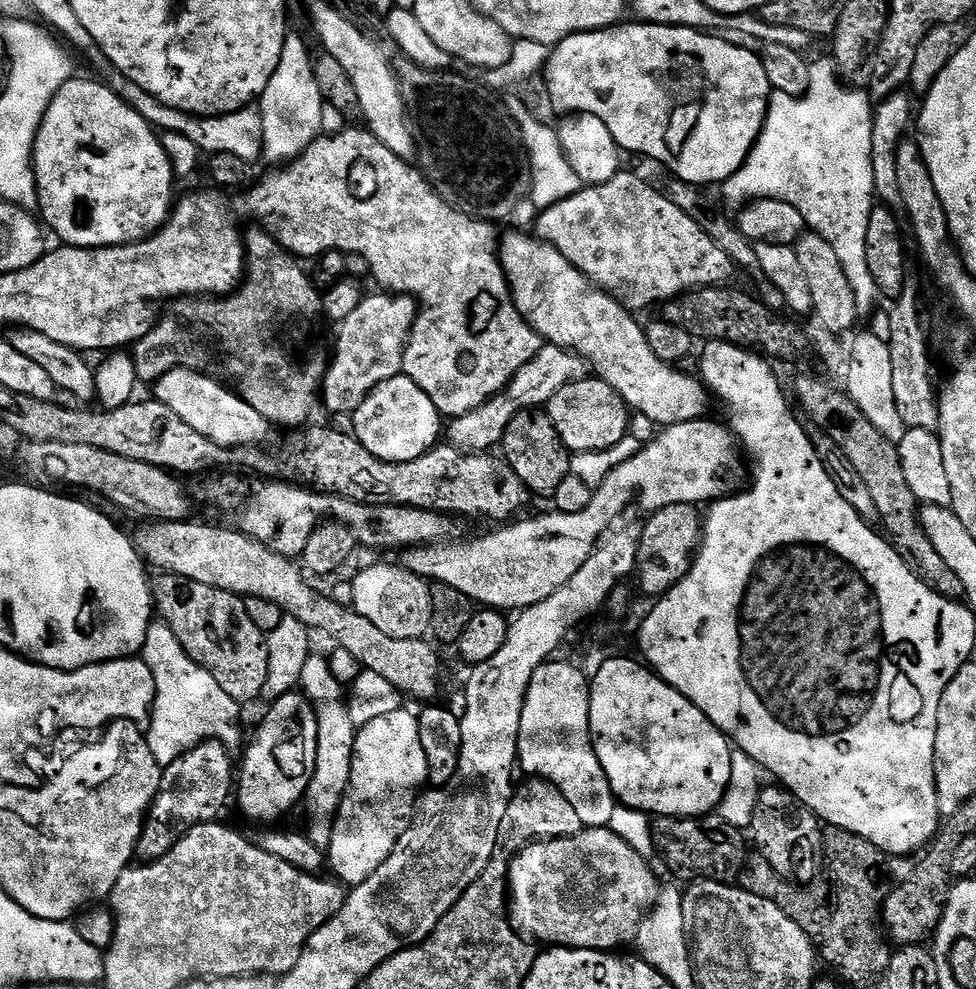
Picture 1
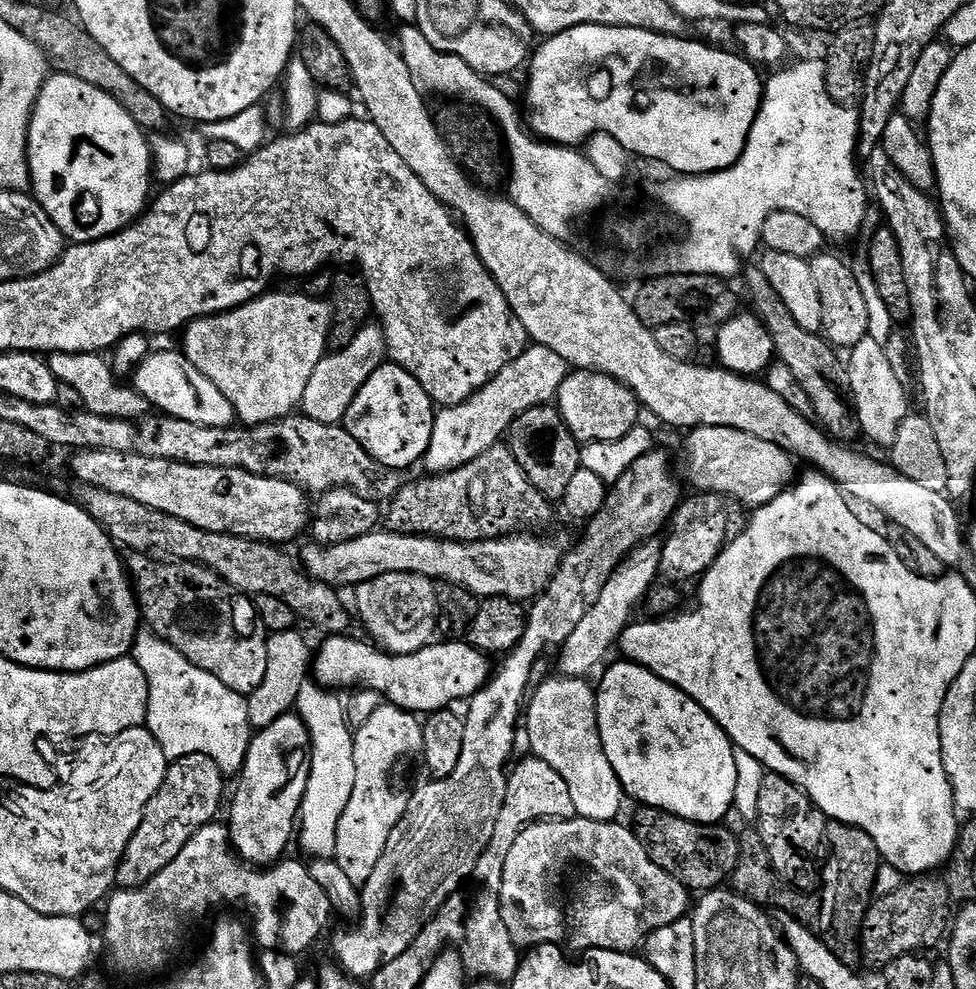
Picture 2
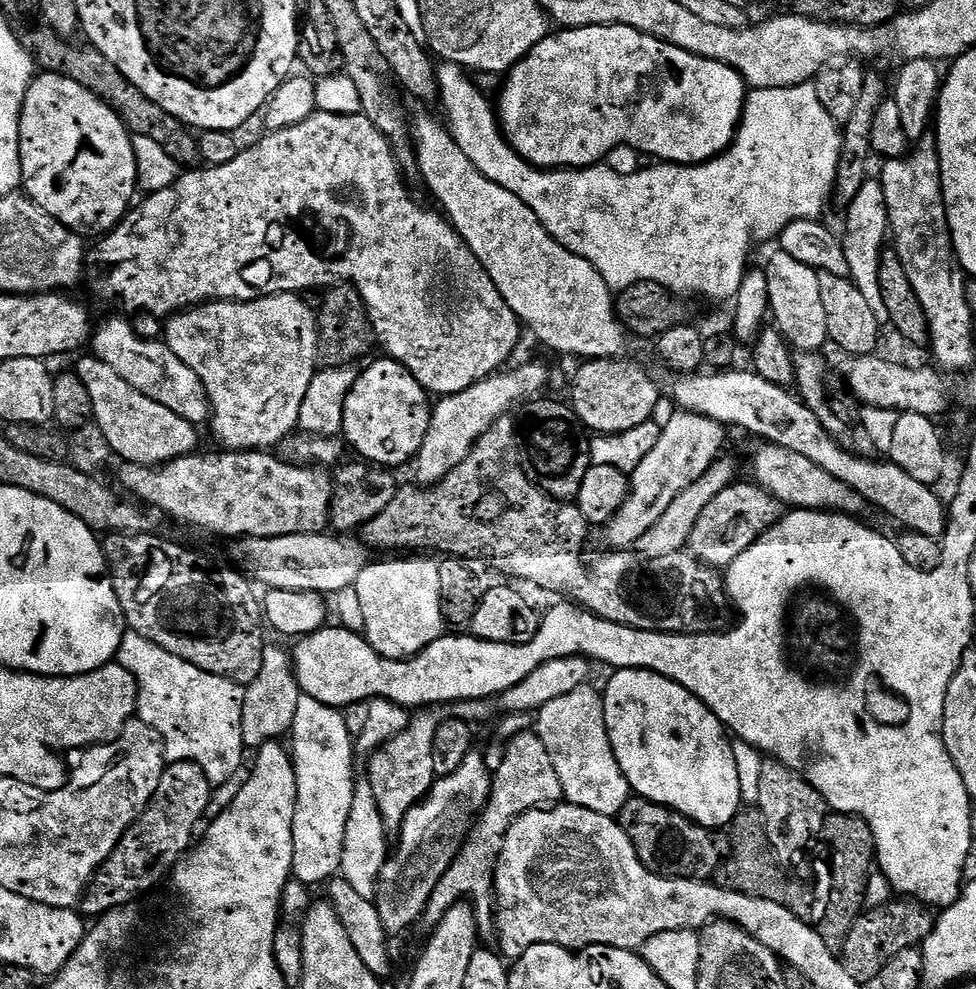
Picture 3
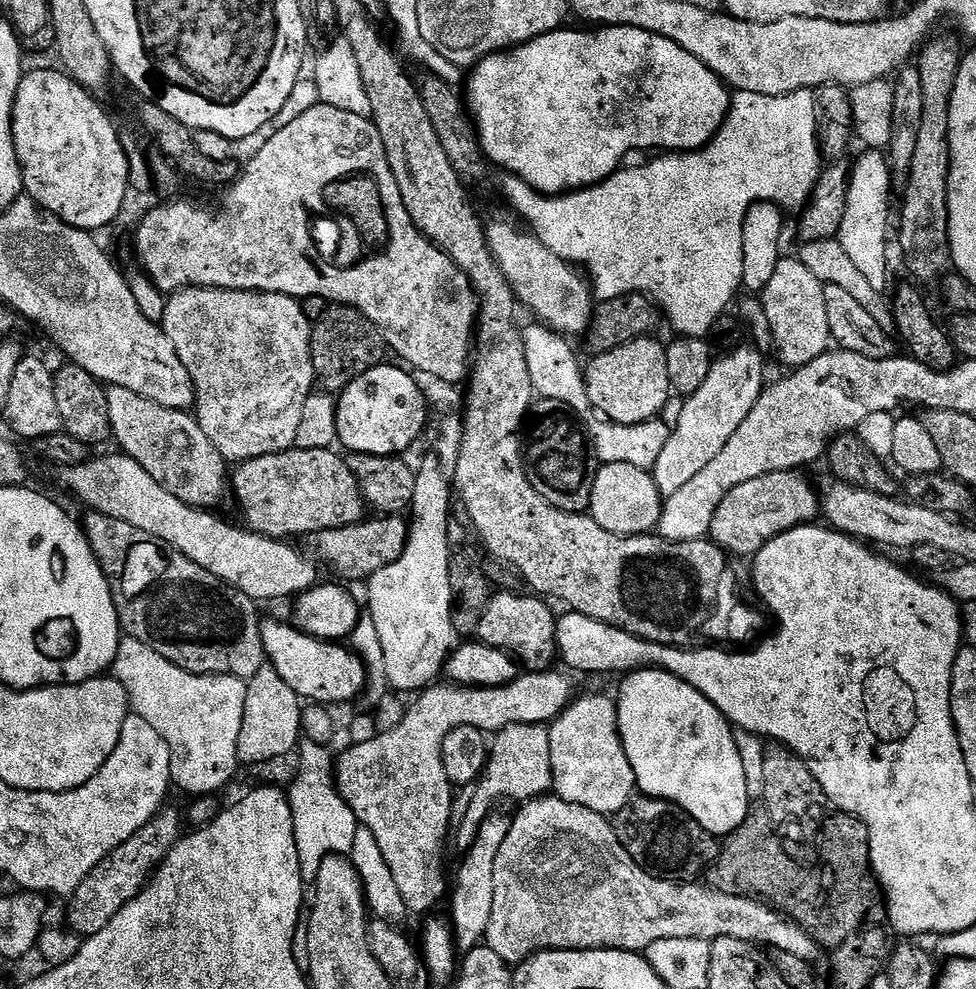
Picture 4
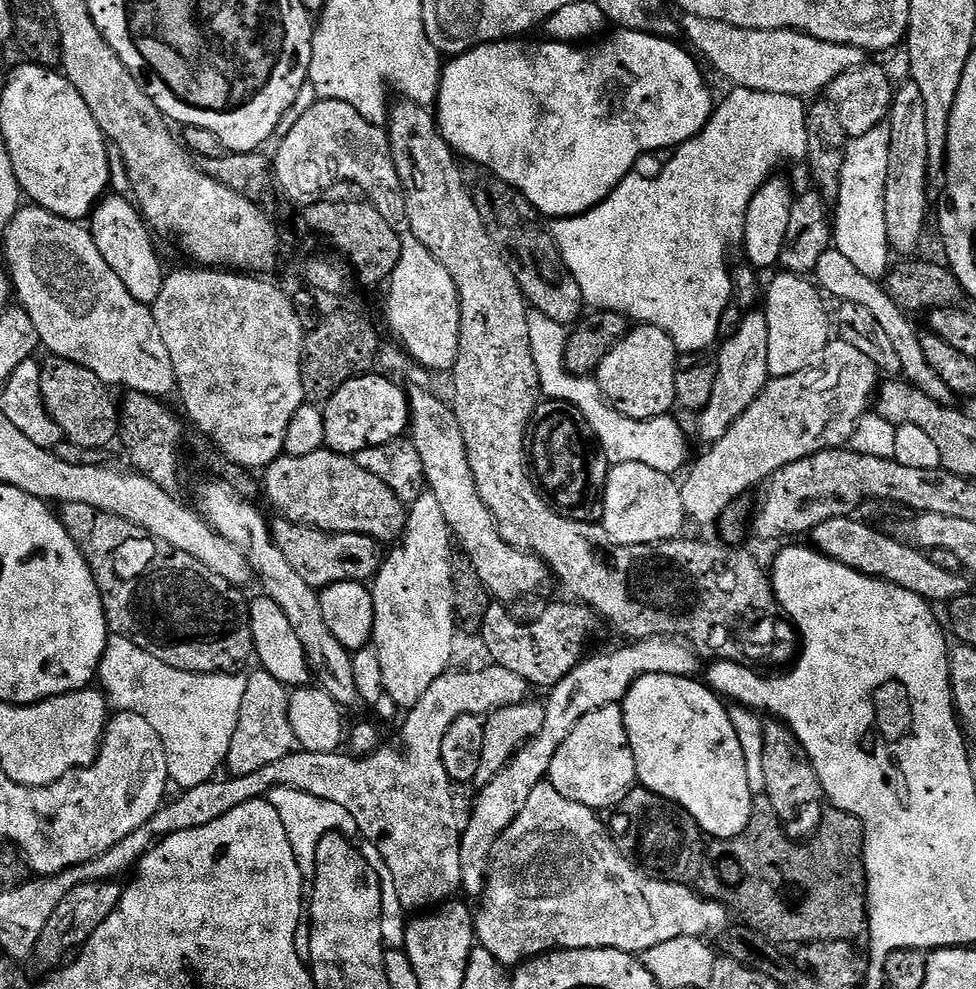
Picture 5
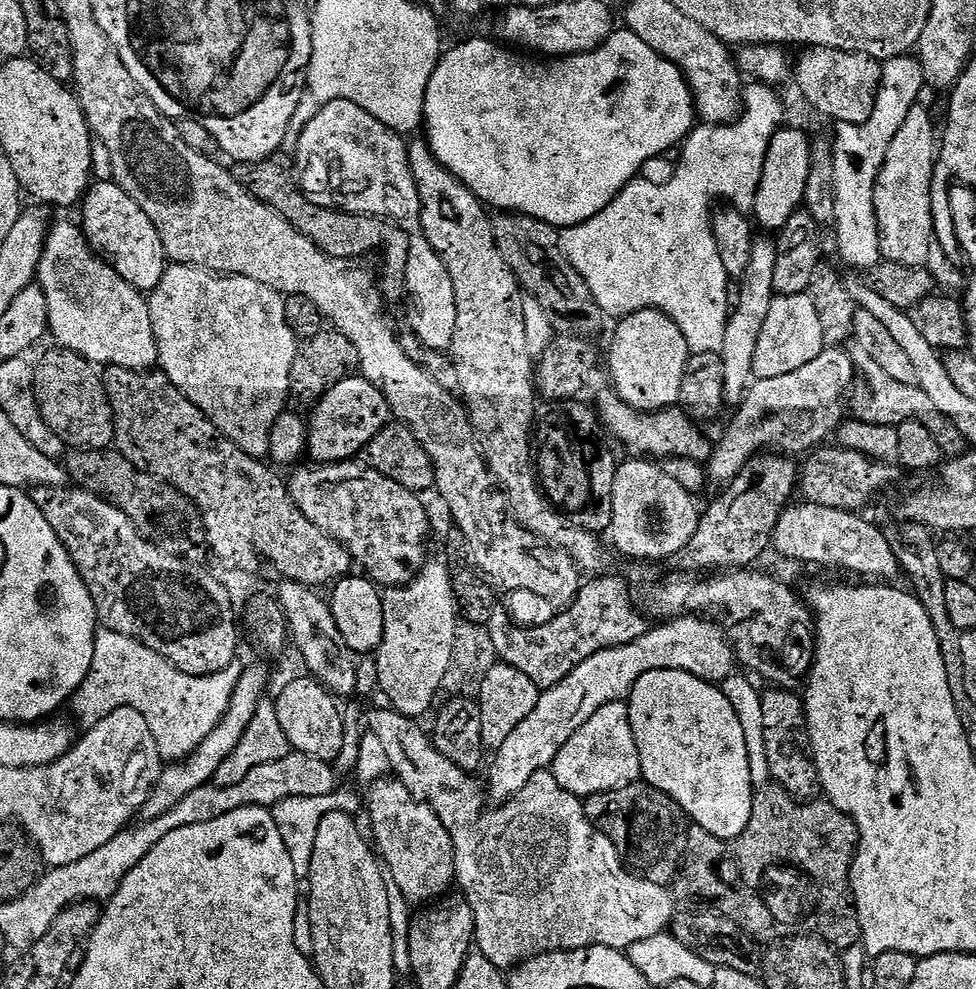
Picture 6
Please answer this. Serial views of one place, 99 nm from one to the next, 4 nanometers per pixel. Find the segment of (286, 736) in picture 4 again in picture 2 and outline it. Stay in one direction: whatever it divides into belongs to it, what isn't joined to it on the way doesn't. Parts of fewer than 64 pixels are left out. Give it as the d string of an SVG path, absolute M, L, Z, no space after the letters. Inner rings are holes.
M299 630L291 632L273 632L267 637L266 678L262 678L262 686L254 690L248 701L248 720L253 729L268 728L270 722L278 722L278 718L289 715L296 707L298 690L310 680L310 665L314 660L314 652L304 641Z

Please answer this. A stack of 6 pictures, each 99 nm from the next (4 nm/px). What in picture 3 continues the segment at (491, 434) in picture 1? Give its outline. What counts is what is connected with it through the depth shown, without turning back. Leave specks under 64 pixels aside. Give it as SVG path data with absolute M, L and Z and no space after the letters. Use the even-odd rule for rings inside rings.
M524 364L517 372L508 371L501 370L458 394L435 401L426 438L414 457L414 480L417 485L431 486L444 480L450 470L454 470L468 457L470 450L476 445L476 440L482 438L482 434L486 434L490 426L509 415L513 411L512 407L515 409L521 402L539 397L543 393L540 391L548 384L548 372L540 364Z

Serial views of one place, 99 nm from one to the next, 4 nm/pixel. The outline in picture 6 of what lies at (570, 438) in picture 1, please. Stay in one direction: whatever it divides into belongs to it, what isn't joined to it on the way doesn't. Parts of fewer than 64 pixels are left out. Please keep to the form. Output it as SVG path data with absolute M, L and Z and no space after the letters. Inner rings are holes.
M647 308L641 312L635 312L623 317L619 321L616 333L612 336L612 345L606 348L606 368L612 375L611 387L622 402L626 402L632 408L640 412L661 412L663 408L671 408L679 405L680 391L682 390L682 378L686 375L688 365L688 343L682 334L682 330L664 312L657 308Z

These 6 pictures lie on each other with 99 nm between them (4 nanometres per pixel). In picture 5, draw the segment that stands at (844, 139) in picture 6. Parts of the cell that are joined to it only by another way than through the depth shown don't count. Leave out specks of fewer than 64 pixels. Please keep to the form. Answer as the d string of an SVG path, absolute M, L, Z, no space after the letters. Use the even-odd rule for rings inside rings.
M887 123L878 125L870 134L851 137L846 150L846 166L842 166L840 196L834 202L834 248L870 279L883 281L890 271L890 245L886 234L886 178L890 170L890 134Z

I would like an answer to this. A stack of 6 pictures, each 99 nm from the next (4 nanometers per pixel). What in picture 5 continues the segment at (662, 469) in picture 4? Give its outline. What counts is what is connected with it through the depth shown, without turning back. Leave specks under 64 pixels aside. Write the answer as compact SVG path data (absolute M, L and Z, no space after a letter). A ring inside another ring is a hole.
M745 311L743 320L735 328L736 333L724 345L719 345L714 394L710 394L710 402L706 402L706 406L698 413L700 436L707 442L723 438L726 430L730 430L730 426L734 426L734 422L738 422L738 418L742 418L745 410L755 402L758 394L762 394L770 379L766 366L768 330L763 311Z

